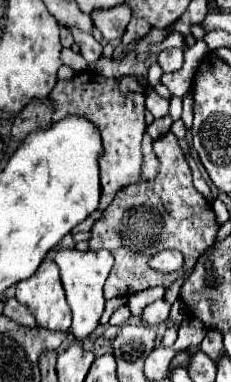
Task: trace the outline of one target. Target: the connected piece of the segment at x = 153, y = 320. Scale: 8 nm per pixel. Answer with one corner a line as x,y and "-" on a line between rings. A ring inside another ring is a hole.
163,299
155,301
143,309
141,319
149,325
161,325
169,317
169,309
171,309
171,305
167,301
163,301

